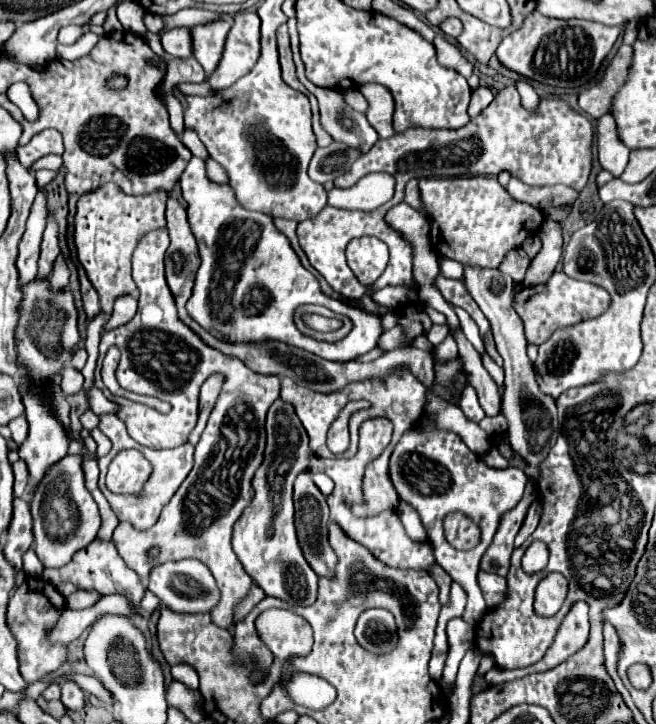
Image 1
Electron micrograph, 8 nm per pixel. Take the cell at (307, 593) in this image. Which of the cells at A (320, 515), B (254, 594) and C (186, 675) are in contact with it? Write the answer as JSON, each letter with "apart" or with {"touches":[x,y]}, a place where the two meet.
{"A":{"touches":[302,551]},"B":{"touches":[260,587]},"C":"apart"}

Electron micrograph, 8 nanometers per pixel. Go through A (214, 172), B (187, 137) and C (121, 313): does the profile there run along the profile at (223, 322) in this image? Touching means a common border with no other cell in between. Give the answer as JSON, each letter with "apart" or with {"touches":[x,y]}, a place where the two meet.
{"A":{"touches":[210,179]},"B":{"touches":[198,157]},"C":"apart"}

